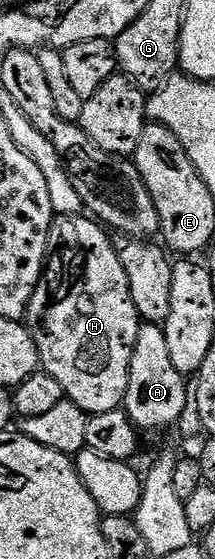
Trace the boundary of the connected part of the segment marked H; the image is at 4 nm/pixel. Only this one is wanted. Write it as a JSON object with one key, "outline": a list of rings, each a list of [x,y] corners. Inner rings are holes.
{"outline":[[[88,216],[57,217],[54,230],[55,241],[56,238],[60,241],[61,254],[51,255],[50,269],[28,301],[26,315],[28,331],[40,353],[40,365],[43,373],[54,376],[54,380],[62,384],[65,399],[78,404],[78,408],[90,416],[119,410],[128,391],[132,353],[142,319],[130,296],[130,280],[126,280],[126,268],[122,268],[117,243],[108,239],[109,231],[99,221]]]}

